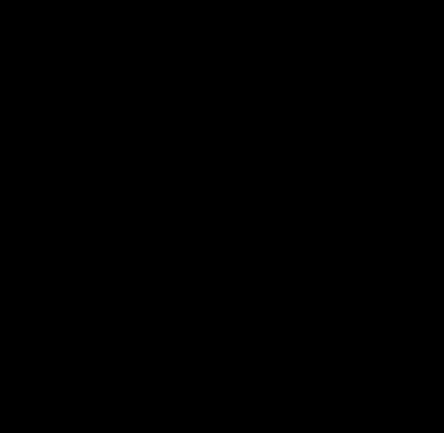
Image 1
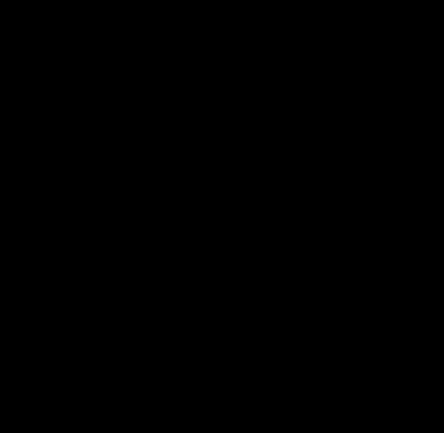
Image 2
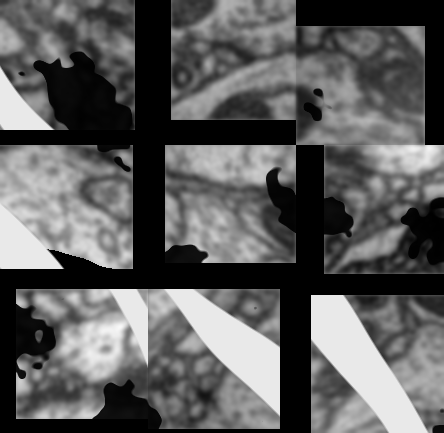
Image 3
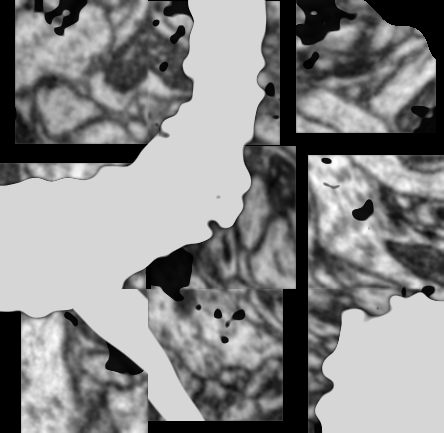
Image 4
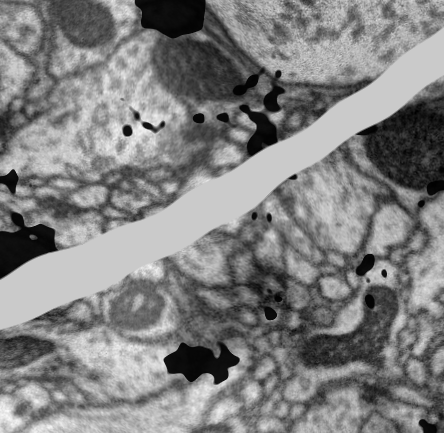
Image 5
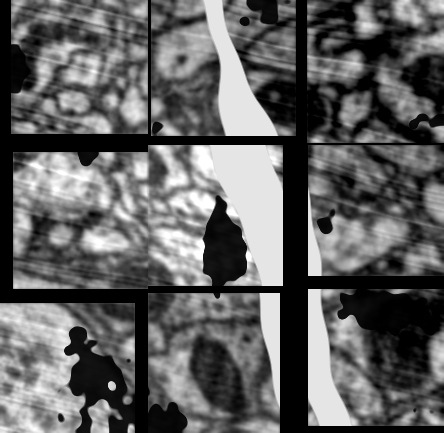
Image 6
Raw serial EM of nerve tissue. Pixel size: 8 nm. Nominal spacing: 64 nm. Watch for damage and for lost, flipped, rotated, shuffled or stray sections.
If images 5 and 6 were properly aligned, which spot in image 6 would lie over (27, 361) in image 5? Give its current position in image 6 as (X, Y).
(416, 56)

